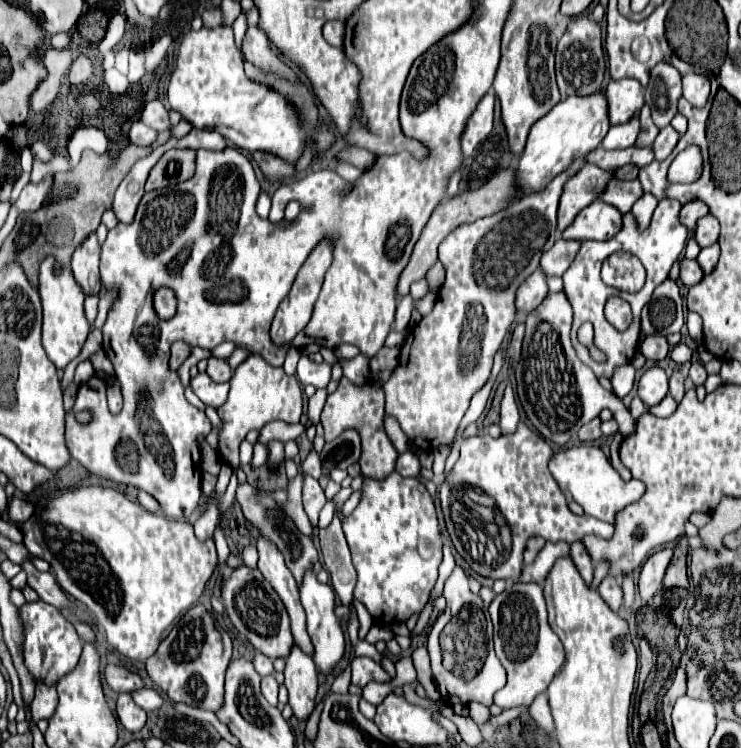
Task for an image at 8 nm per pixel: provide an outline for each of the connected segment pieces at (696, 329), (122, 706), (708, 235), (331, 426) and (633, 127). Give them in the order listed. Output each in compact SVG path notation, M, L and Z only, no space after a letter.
M689 313L687 315L687 327L689 327L689 335L693 339L701 337L701 317L697 313Z
M121 693L117 699L117 715L125 729L139 731L147 721L147 713L133 701L131 693Z
M705 215L705 219L701 219L701 223L697 223L695 235L693 235L699 243L699 247L709 247L719 239L719 223L713 215Z
M345 377L341 379L337 391L327 397L327 403L325 403L323 413L321 413L324 439L327 443L333 441L335 437L339 437L347 429L355 429L359 433L359 437L361 437L359 465L361 465L361 473L369 479L385 479L389 473L393 473L395 459L399 455L395 451L395 447L391 445L385 429L383 429L383 413L385 413L385 409L383 409L383 389L379 385L367 383L363 387L355 387Z
M631 119L629 123L615 125L609 129L601 147L603 149L627 149L635 143L637 133L639 133L639 119Z

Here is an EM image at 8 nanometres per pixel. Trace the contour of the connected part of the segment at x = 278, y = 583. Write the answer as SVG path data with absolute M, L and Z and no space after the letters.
M263 537L257 539L257 551L259 551L259 571L271 583L275 593L281 597L289 613L289 619L291 619L291 633L293 633L297 647L305 651L307 655L313 655L313 643L305 631L305 611L299 603L297 581L287 569L283 555L267 539Z

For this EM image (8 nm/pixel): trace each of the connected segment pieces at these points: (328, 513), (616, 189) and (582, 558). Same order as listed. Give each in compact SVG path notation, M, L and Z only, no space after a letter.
M328 500L324 507L319 515L318 528L320 529L326 528L331 523L332 517L334 516L335 504L332 500Z
M621 181L621 183L609 183L609 191L605 191L605 195L601 195L601 199L609 205L615 205L621 213L629 213L633 203L637 199L641 199L643 189L639 185L639 181Z
M575 541L575 543L571 545L571 561L575 563L575 567L577 567L577 571L581 573L583 581L589 585L591 579L593 579L593 563L591 563L591 559L589 559L589 553L585 551L585 547L583 547L579 541Z

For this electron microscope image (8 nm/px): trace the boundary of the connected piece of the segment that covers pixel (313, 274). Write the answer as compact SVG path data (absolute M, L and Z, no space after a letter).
M323 239L315 249L313 253L309 255L309 259L303 263L303 267L299 269L297 273L297 279L289 291L289 295L283 299L283 303L279 305L277 309L277 315L273 319L273 325L271 325L271 341L277 345L277 347L283 347L287 343L291 343L295 339L297 333L301 333L305 329L305 325L309 323L311 319L311 311L313 311L313 305L317 301L321 287L324 281L324 276L333 261L333 243L329 243L329 239Z

